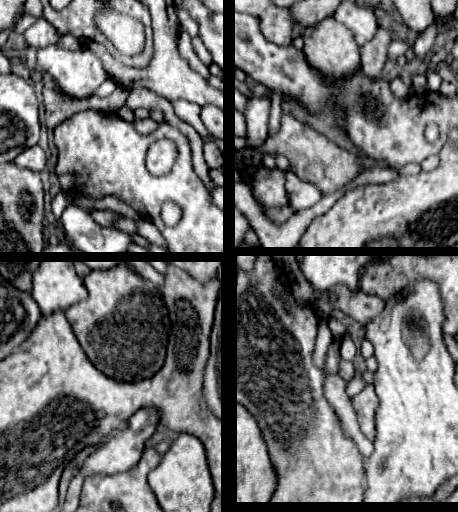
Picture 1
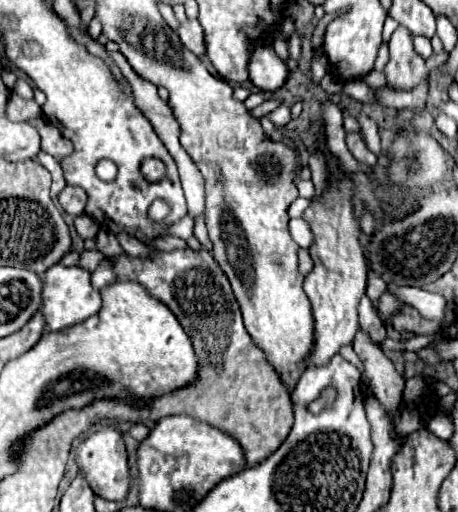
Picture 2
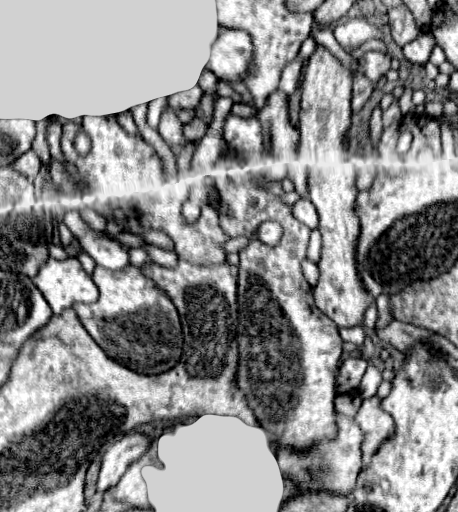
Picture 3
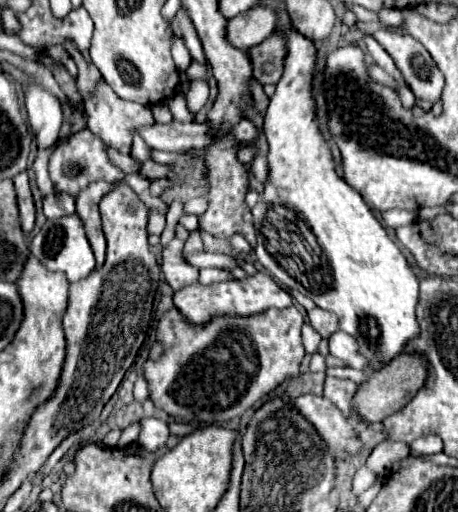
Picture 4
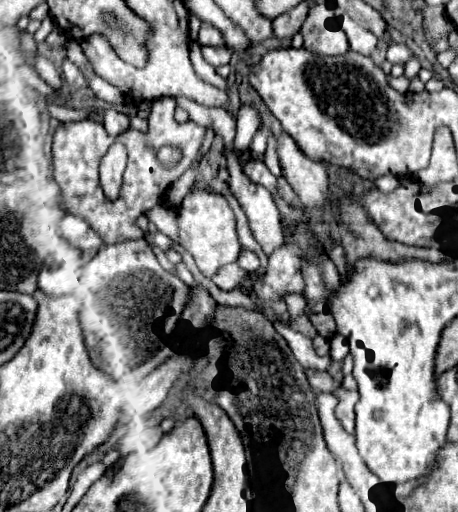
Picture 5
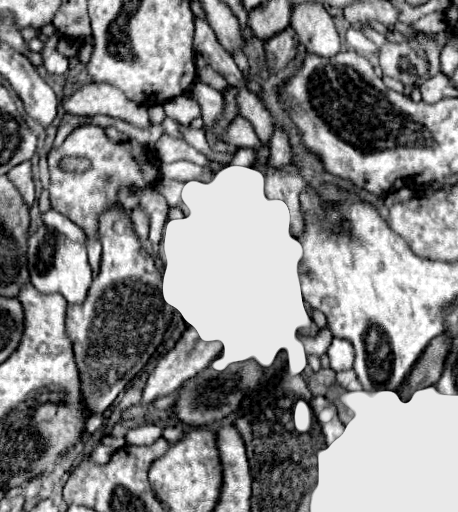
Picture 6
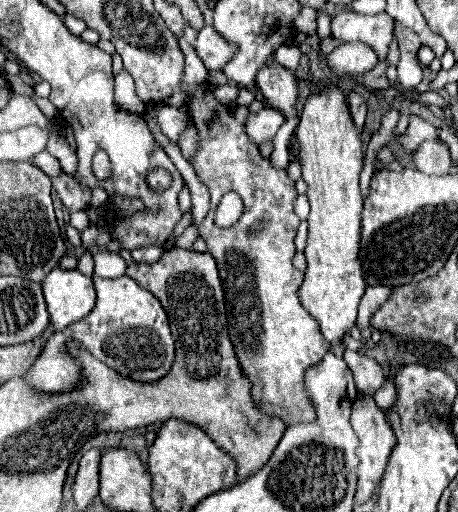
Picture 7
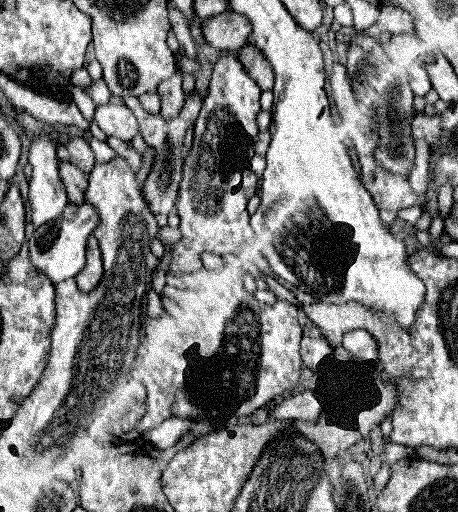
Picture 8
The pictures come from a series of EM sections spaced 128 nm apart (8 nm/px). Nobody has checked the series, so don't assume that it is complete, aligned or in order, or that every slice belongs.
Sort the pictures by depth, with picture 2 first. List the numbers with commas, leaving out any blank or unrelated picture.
2, 7, 3, 1, 5, 6, 4, 8

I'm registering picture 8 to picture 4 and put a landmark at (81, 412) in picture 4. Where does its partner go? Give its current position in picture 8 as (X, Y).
(81, 422)

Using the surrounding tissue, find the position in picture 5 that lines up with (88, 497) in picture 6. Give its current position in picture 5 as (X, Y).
(92, 508)

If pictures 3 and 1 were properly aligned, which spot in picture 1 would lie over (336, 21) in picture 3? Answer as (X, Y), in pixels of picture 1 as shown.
(337, 9)

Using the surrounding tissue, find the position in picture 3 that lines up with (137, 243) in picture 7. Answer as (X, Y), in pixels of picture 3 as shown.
(141, 245)

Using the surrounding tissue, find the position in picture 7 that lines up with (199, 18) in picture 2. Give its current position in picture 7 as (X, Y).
(201, 19)

